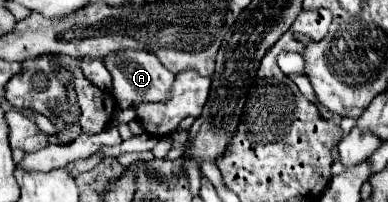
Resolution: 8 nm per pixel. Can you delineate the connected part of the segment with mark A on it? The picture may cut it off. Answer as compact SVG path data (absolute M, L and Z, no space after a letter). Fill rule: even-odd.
M144 49L118 51L118 53L108 55L104 59L104 65L106 65L106 69L110 71L110 75L114 79L112 93L114 93L116 101L122 109L138 105L138 103L154 103L154 101L170 99L174 73L170 73L166 67L162 67L162 63L158 61L158 57L154 57L154 53L144 51Z

